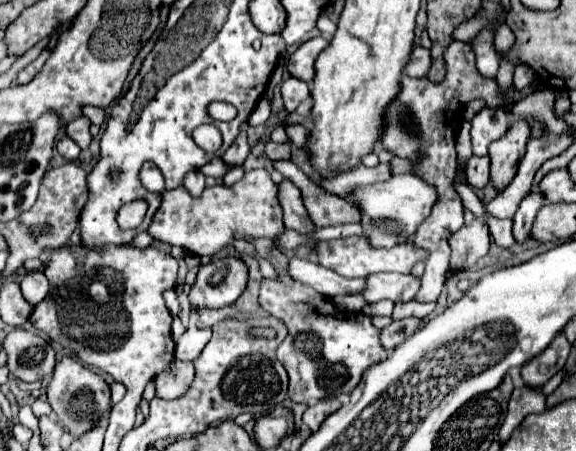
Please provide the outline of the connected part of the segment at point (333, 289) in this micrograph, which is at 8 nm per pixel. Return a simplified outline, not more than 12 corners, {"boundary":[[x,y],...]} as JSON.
{"boundary":[[289,260],[289,272],[319,294],[359,294],[365,278],[347,278],[317,262]]}

